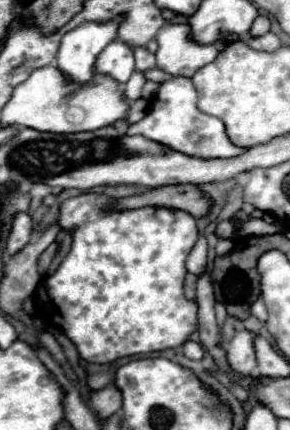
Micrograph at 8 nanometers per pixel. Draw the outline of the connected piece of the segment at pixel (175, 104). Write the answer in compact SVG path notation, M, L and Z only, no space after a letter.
M173 77L161 83L157 95L151 99L149 113L141 121L129 125L127 133L139 133L151 141L159 141L161 145L171 145L171 149L179 149L179 153L187 153L189 157L223 159L223 157L241 155L245 149L235 147L227 139L223 121L207 113L201 113L195 105L195 99L197 99L195 87L187 77Z

